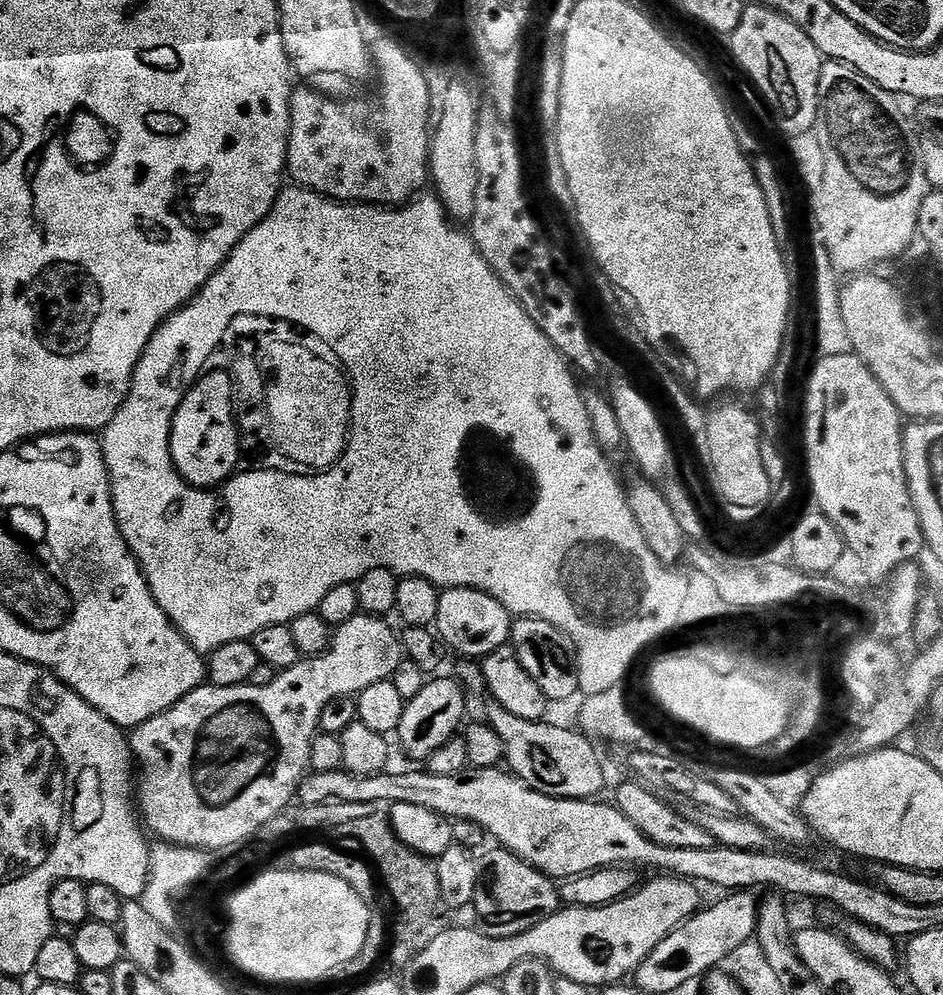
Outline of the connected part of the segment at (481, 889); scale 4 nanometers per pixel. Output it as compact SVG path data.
M489 847L479 857L478 863L480 877L476 887L474 909L476 908L476 916L480 919L479 927L487 936L517 936L538 926L538 922L550 918L550 914L554 914L561 907L557 881L542 874L507 848Z

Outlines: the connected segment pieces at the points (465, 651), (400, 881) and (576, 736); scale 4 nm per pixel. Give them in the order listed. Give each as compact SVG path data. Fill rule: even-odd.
M449 588L440 595L434 628L451 651L454 649L464 656L483 658L511 641L513 619L508 608L485 592L476 588Z
M373 810L366 814L366 818L358 818L343 825L342 832L364 847L363 855L374 865L383 887L384 884L388 887L388 892L396 903L396 933L393 936L391 933L390 936L390 952L392 948L393 966L397 970L403 970L418 953L430 946L430 942L434 942L434 938L438 938L438 934L450 927L450 910L442 902L435 863L403 844L398 834L394 834L392 824L383 811Z
M486 699L488 724L502 738L504 758L513 776L529 788L559 800L591 800L604 788L604 768L600 765L597 745L579 730L571 732L556 724L514 718L499 702Z

